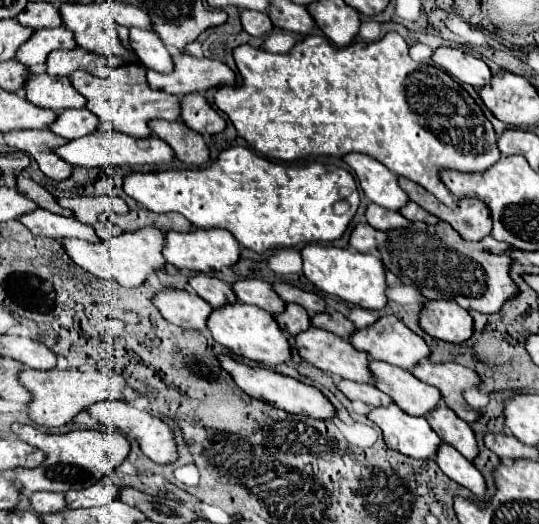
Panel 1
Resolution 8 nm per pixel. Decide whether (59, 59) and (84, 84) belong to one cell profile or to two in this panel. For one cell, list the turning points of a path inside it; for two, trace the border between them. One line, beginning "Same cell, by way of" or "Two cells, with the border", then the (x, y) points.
Two cells, with the border (69, 77), (75, 70), (80, 69), (86, 70), (87, 72), (93, 73), (94, 75), (103, 75)

